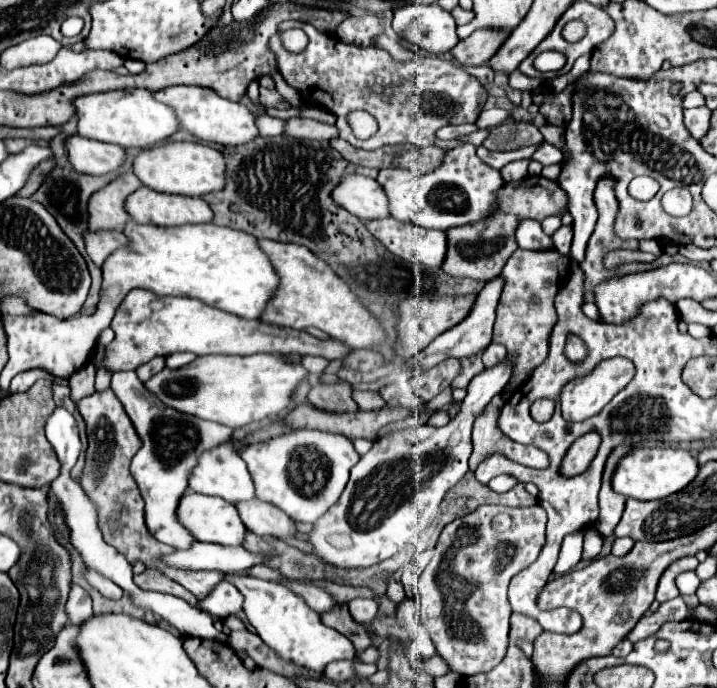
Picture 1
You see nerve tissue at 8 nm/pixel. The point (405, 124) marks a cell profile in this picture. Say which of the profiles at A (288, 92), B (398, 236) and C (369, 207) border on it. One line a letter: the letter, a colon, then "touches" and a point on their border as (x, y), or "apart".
A: touches (291, 85)
B: apart
C: apart

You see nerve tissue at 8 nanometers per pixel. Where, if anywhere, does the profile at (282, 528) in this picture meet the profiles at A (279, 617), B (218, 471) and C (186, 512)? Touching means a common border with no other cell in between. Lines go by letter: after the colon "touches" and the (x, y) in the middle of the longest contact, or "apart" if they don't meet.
A: apart
B: touches (246, 501)
C: touches (241, 518)

